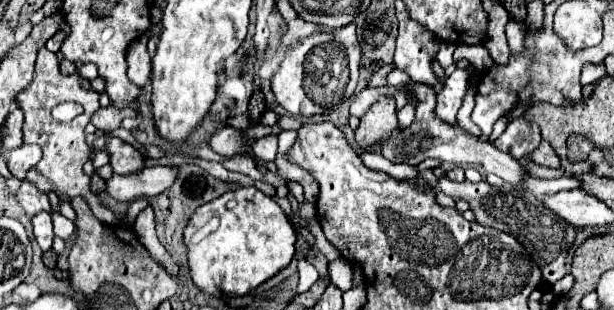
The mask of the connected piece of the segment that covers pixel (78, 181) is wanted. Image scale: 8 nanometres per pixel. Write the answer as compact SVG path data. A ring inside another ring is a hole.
M41 49L37 53L37 63L35 63L35 75L33 81L17 95L17 105L21 107L25 115L25 125L23 125L23 135L25 143L37 143L43 149L41 161L35 165L35 171L49 179L55 187L55 193L61 201L71 201L77 195L83 195L85 201L89 203L93 215L107 225L115 225L117 217L101 203L101 199L91 191L91 177L85 175L83 163L89 159L91 149L85 141L85 127L93 117L93 111L99 109L99 93L97 91L83 91L79 85L79 75L63 75L59 71L59 59L55 53L49 49ZM63 101L75 101L85 107L83 115L75 117L71 123L57 123L51 117L51 107Z

